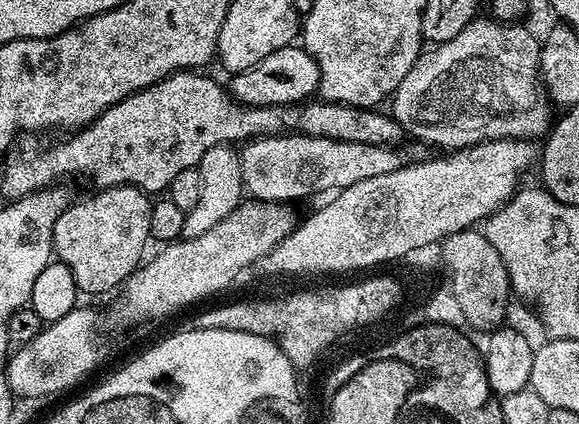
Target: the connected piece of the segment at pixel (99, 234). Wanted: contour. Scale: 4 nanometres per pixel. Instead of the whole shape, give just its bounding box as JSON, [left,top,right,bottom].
[52,184,153,296]

